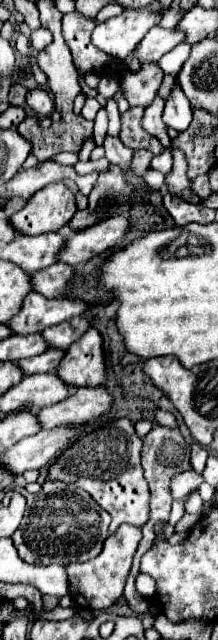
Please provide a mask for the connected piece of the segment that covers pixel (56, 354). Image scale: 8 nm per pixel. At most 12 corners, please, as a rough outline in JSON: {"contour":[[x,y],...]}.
{"contour":[[47,349],[19,361],[25,375],[53,373],[65,351]]}

